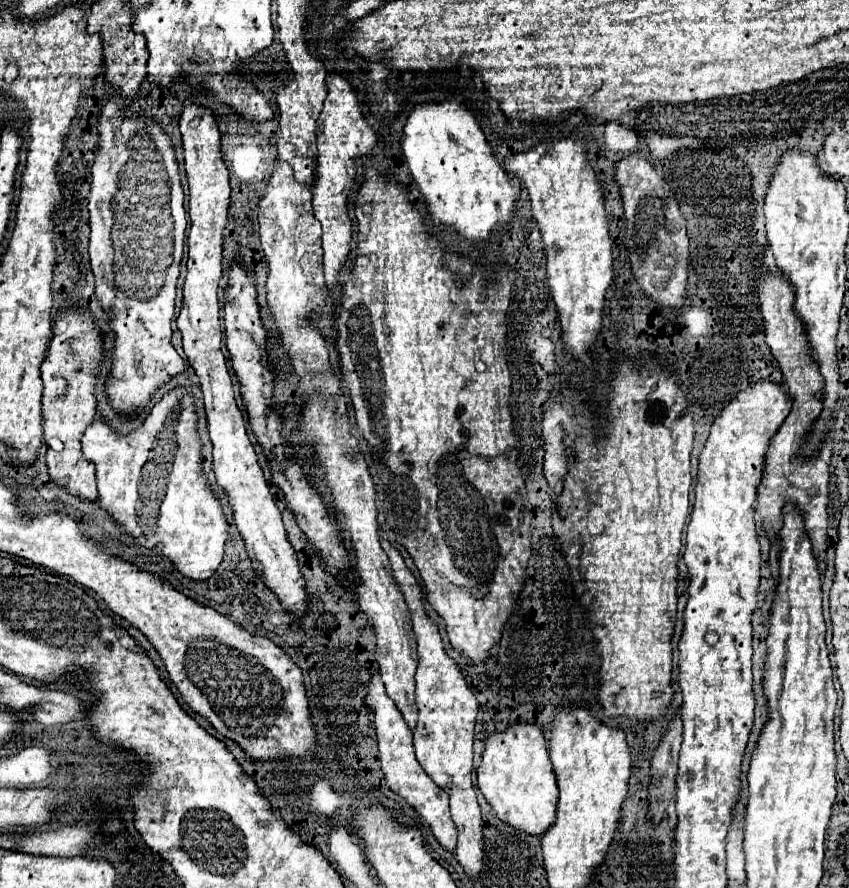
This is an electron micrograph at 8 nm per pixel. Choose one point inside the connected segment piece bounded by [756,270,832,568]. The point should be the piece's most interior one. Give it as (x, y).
(785, 479)

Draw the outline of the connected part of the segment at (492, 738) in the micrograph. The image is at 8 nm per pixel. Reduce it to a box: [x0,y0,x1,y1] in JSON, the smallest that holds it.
[478,724,558,836]

